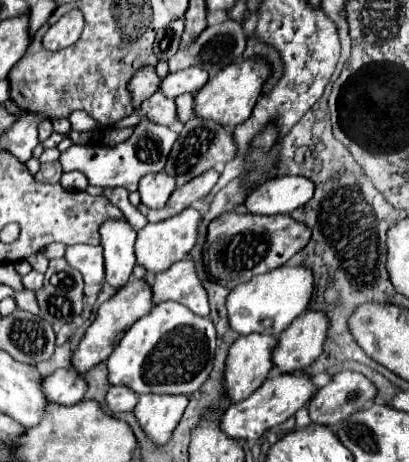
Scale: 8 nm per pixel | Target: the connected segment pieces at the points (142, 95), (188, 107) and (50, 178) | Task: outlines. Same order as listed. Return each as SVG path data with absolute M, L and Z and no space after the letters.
M143 68L137 72L137 76L129 82L129 92L133 96L133 106L137 106L141 100L149 98L159 88L159 78L155 68Z
M185 94L177 98L177 120L185 124L193 116L193 94Z
M49 162L49 164L41 164L41 170L35 174L35 180L37 182L51 182L51 184L55 184L55 182L59 182L61 174L63 174L61 164L59 162Z

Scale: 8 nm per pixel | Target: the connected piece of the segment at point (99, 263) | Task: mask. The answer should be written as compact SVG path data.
M73 244L65 252L65 260L71 268L81 272L85 284L101 284L105 276L101 246L89 244Z

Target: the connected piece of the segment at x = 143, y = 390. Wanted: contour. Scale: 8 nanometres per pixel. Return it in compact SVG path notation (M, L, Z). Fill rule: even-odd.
M161 302L153 310L141 316L121 338L117 348L107 360L109 382L113 386L125 384L137 394L193 394L201 388L213 368L215 356L215 326L209 316L197 316L189 308L177 302Z

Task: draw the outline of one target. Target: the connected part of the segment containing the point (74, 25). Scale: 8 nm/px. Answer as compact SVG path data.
M67 12L59 22L55 22L43 40L43 46L47 50L61 50L69 44L73 44L81 36L83 28L83 16L81 12Z

